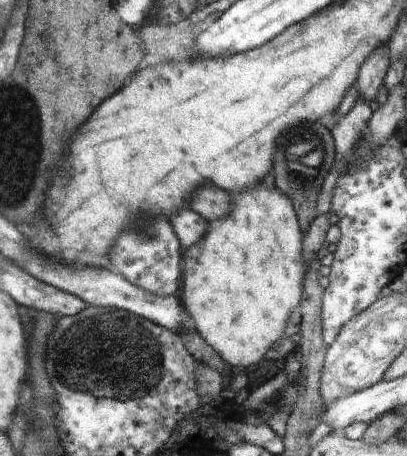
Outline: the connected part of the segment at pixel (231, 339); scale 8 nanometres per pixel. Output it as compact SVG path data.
M263 183L244 193L233 196L232 212L225 218L213 220L204 236L184 255L185 288L181 304L190 318L191 326L209 344L213 351L231 366L253 366L263 360L265 352L281 338L293 310L303 300L306 276L305 262L301 262L300 222L295 218L292 202L276 186L267 188Z

